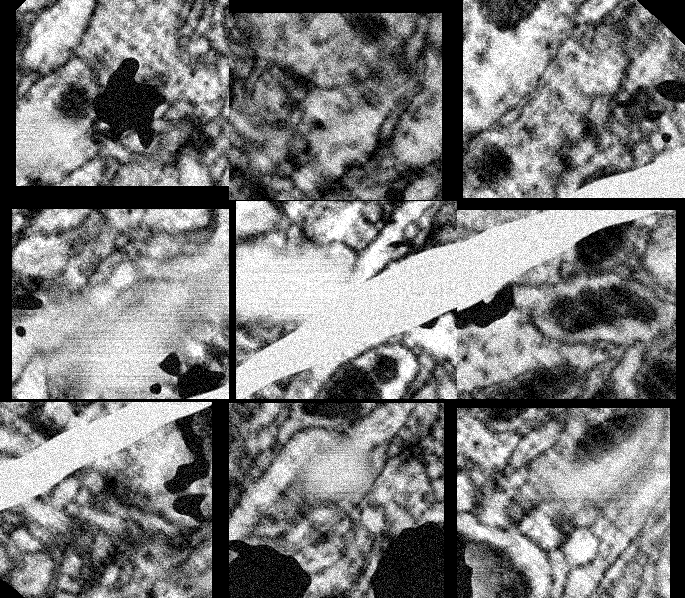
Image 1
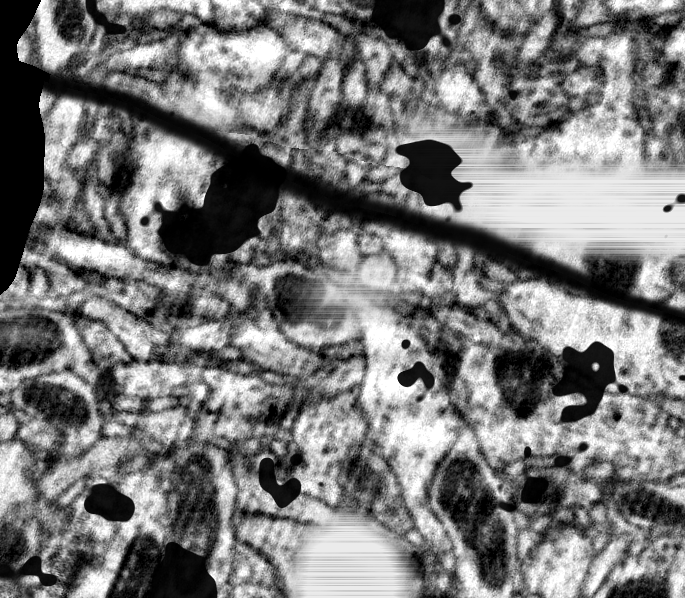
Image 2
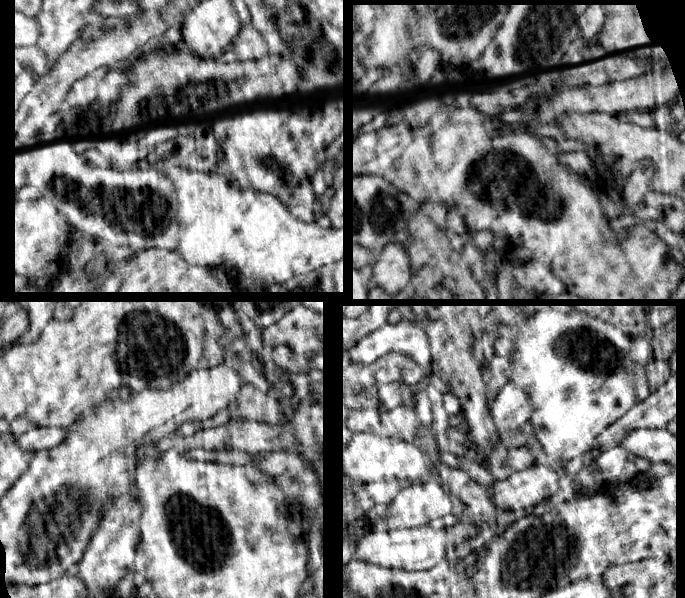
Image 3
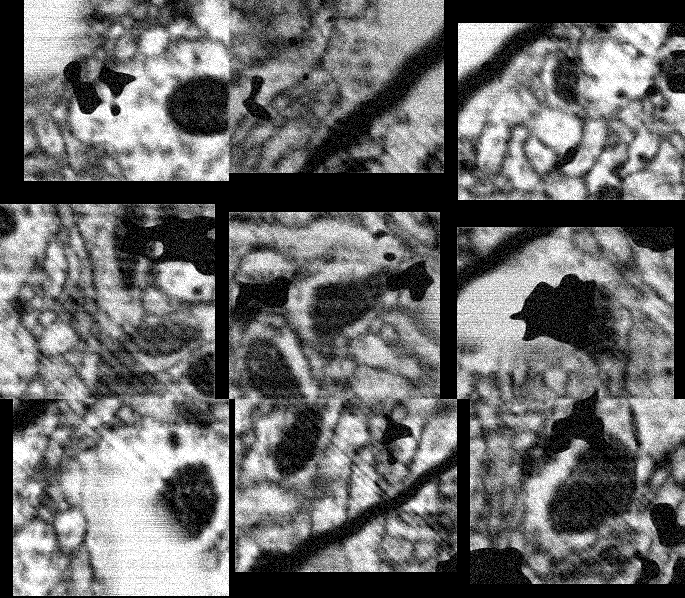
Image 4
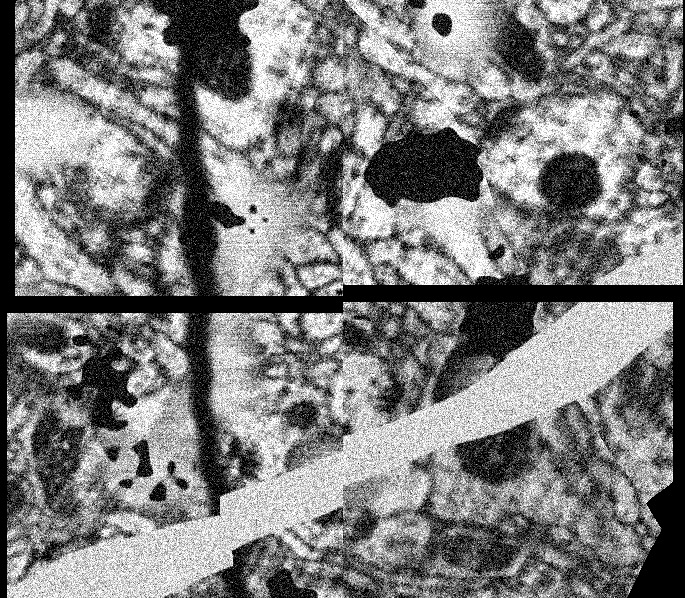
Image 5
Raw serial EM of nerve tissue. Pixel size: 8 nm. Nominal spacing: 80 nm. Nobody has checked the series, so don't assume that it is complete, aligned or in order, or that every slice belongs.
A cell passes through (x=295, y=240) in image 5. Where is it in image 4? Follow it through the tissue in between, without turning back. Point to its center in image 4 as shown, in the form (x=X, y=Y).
(x=518, y=170)

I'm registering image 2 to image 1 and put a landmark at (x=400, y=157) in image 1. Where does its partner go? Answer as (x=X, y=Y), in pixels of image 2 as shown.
(x=520, y=308)

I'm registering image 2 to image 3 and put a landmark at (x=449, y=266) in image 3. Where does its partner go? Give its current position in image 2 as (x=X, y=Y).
(x=290, y=211)

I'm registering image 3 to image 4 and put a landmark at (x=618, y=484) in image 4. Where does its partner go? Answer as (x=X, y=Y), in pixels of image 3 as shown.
(x=501, y=165)

